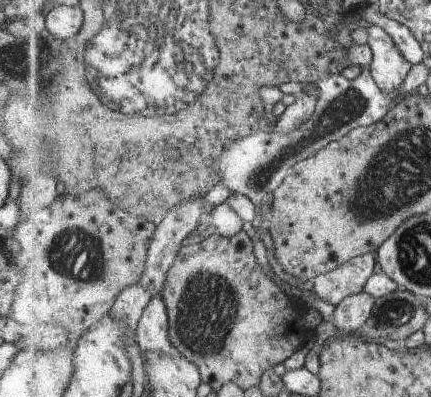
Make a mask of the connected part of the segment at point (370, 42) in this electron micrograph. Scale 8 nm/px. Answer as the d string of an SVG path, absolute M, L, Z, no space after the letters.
M370 25L366 27L368 33L367 45L373 53L371 61L371 75L386 95L392 95L392 108L401 102L400 87L404 85L414 65L402 55L396 41L384 27Z

